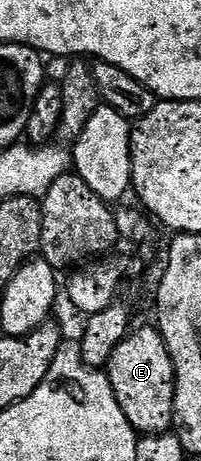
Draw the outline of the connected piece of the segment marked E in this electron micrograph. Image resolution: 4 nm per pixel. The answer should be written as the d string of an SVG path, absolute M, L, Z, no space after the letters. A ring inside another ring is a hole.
M135 327L124 342L116 346L116 352L104 371L116 394L116 402L120 402L120 410L124 410L124 418L128 418L135 432L156 436L171 431L174 422L174 367L168 346L164 346L164 338L157 327Z

